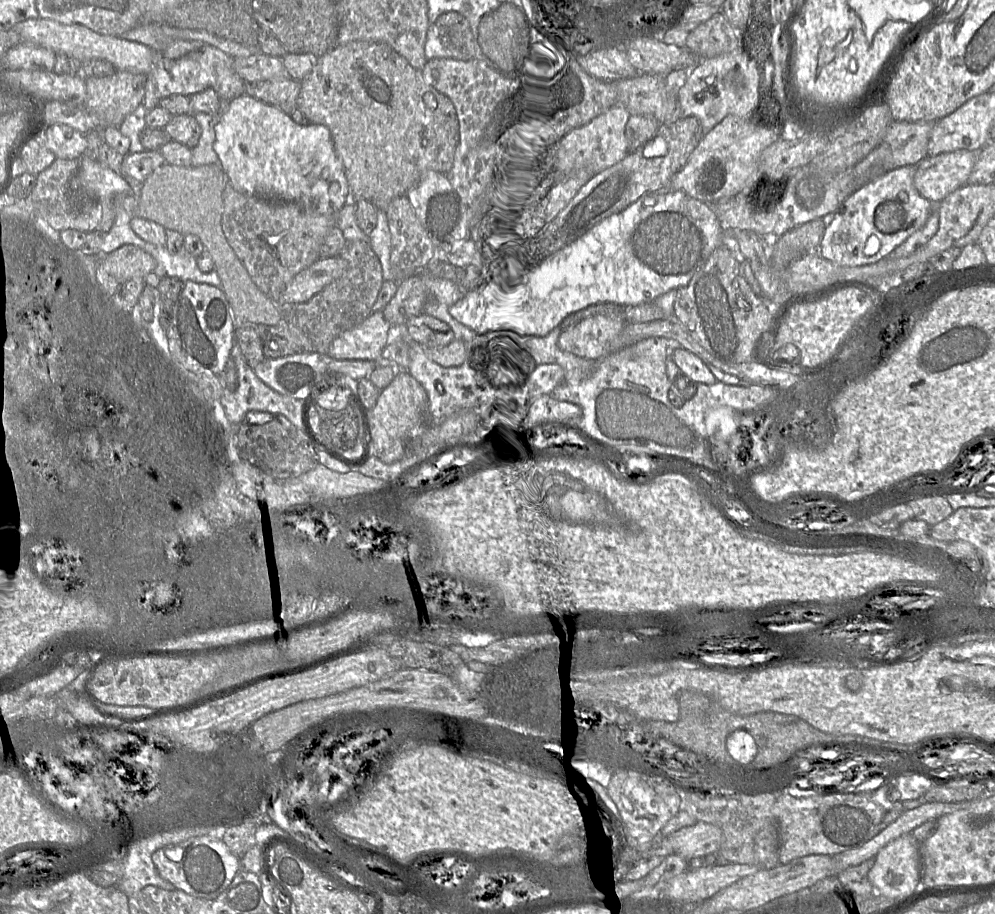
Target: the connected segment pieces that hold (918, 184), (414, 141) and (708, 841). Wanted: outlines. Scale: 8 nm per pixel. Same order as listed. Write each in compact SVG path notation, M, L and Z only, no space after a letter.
M954 151L928 156L915 166L914 185L921 196L939 204L950 193L968 183L979 151Z
M353 41L338 44L324 55L317 58L311 73L300 82L301 90L297 99L297 108L309 123L326 126L332 136L336 152L342 161L345 175L351 190L351 201L365 199L385 210L396 197L406 195L428 171L446 174L453 165L456 147L459 142L459 121L456 109L449 98L435 90L424 79L420 70L414 69L408 61L388 44L375 41Z
M700 821L677 830L671 836L674 854L685 860L717 853L721 841L722 829L719 826Z

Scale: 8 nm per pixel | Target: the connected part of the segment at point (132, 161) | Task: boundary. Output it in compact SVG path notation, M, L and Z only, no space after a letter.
M142 150L136 153L127 153L120 167L120 175L131 186L137 188L157 167L164 163L159 150Z

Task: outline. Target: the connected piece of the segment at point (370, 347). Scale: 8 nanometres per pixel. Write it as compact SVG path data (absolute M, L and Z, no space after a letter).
M374 310L362 322L337 336L330 344L327 353L339 360L376 360L380 358L388 343L390 324L382 311Z

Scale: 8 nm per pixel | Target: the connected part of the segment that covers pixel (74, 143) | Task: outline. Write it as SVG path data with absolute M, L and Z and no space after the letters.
M63 124L46 126L38 137L58 159L78 160L86 148L84 134Z

